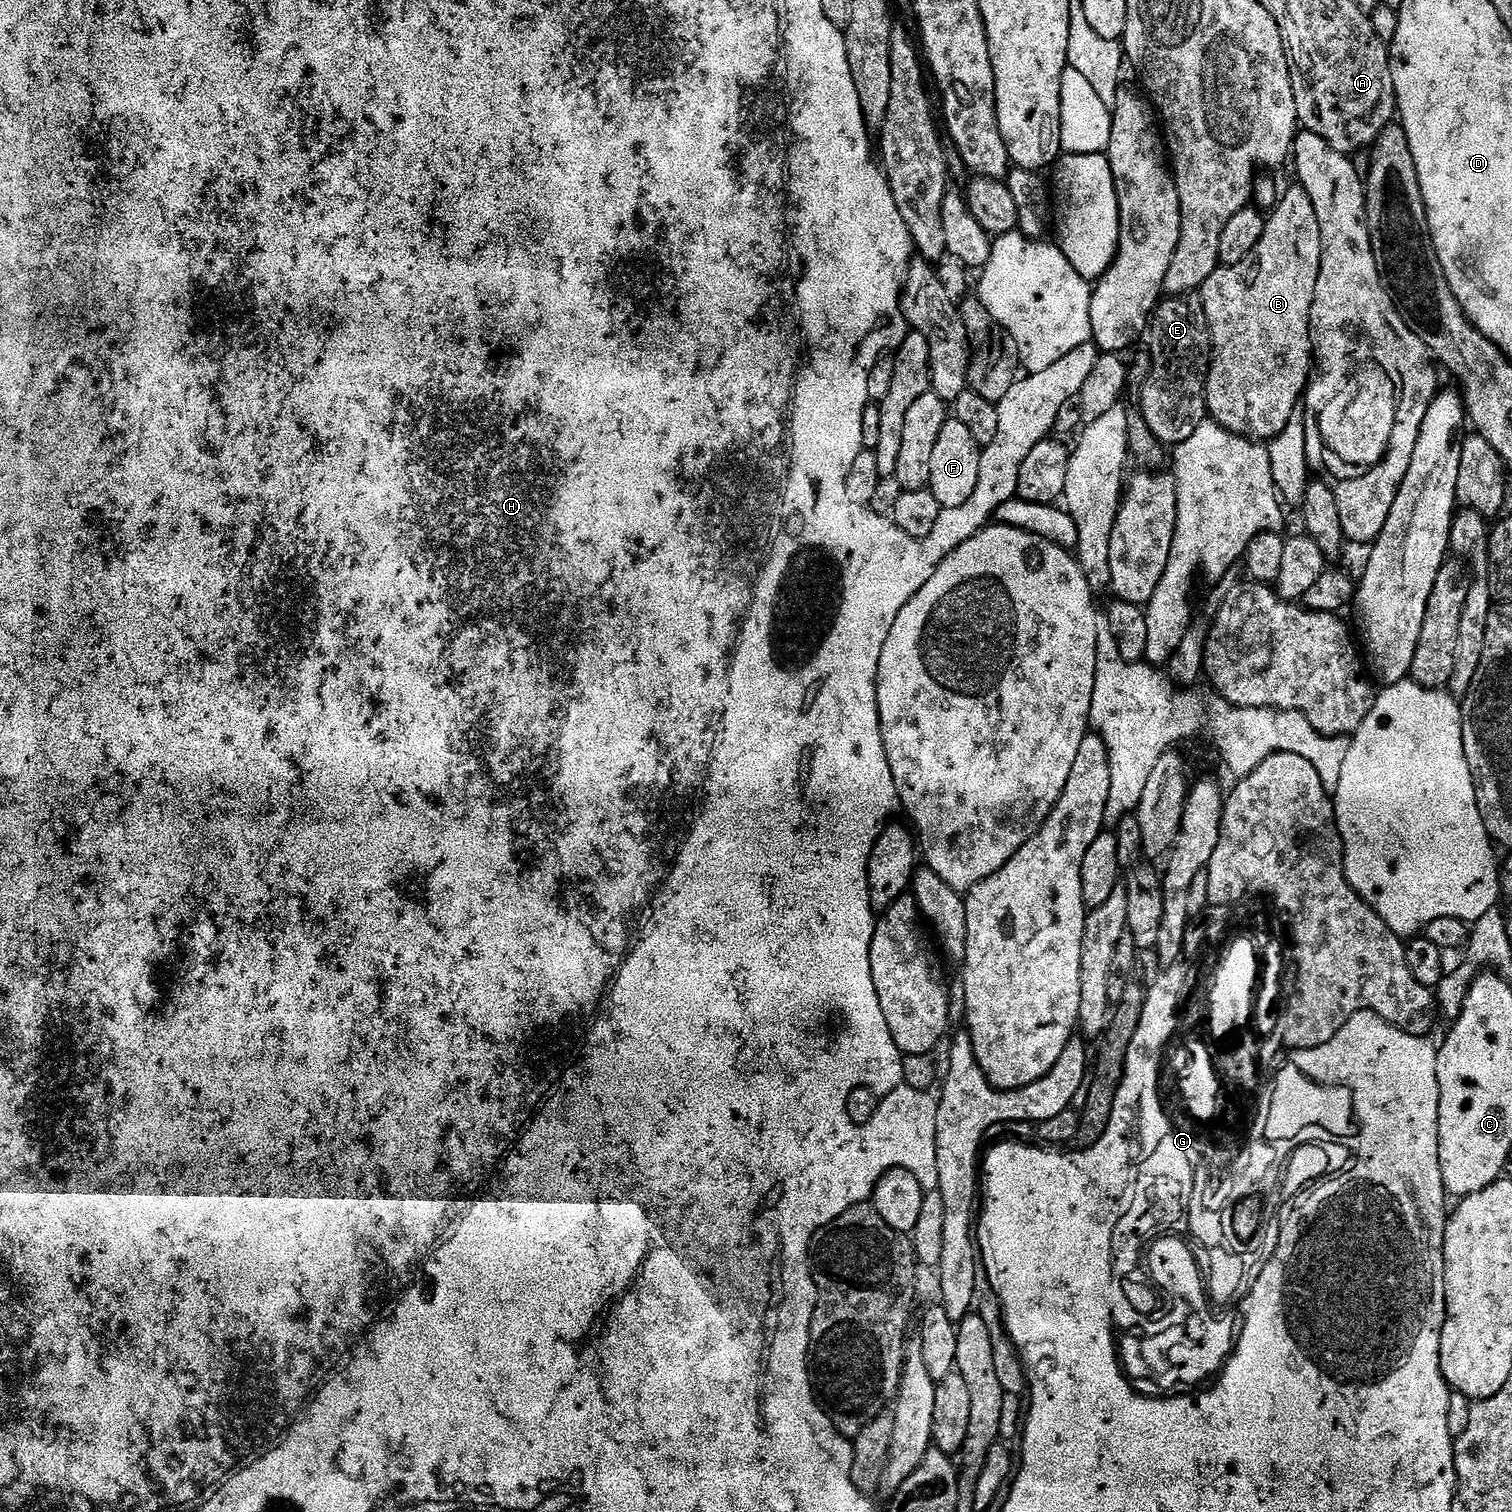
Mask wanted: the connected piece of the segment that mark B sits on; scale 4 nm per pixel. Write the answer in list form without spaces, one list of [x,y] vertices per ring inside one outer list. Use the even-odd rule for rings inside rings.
[[[1293,186],[1283,189],[1274,211],[1264,221],[1262,238],[1251,254],[1242,262],[1217,268],[1199,289],[1212,339],[1212,363],[1206,382],[1208,416],[1226,430],[1271,442],[1286,430],[1290,418],[1297,415],[1298,405],[1314,372],[1310,306],[1314,302],[1314,286],[1318,286],[1321,262],[1322,230],[1318,230],[1314,202],[1310,202],[1310,194],[1306,194],[1304,188]]]

